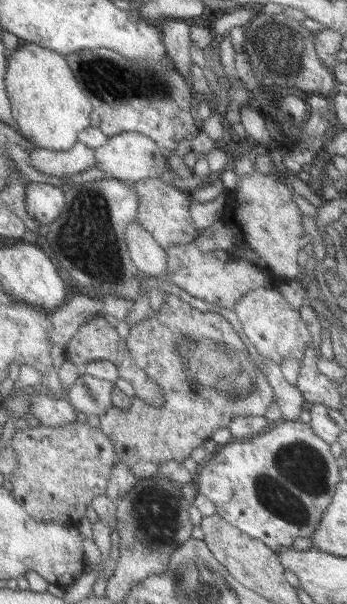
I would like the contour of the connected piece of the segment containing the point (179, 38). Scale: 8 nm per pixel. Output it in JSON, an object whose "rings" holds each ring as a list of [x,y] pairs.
{"rings":[[[161,18],[158,23],[162,25],[161,33],[171,60],[170,64],[188,79],[191,74],[190,66],[194,64],[190,57],[190,44],[193,43],[190,36],[192,25],[186,25],[174,18]]]}

